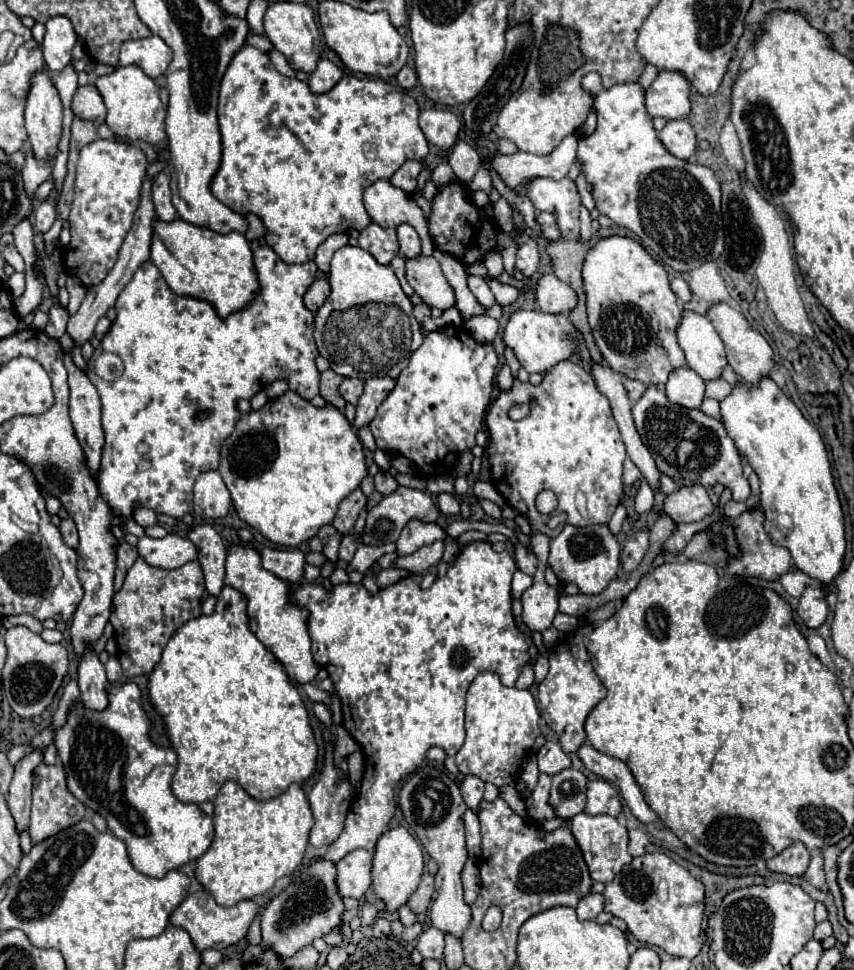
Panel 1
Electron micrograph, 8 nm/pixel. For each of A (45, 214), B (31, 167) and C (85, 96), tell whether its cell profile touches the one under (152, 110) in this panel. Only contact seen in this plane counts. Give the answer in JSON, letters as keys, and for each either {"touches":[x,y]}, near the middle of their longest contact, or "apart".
{"A":"apart","B":"apart","C":{"touches":[103,101]}}

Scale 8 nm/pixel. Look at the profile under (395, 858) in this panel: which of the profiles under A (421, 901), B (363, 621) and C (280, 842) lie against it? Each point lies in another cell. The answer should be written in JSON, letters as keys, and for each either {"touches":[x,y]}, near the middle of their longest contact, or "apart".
{"A":{"touches":[416,888]},"B":{"touches":[378,838]},"C":"apart"}

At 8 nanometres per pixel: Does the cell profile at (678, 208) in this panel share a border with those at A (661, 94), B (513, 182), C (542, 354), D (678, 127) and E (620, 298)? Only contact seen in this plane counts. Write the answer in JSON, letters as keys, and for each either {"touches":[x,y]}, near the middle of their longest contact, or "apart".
{"A":{"touches":[645,105]},"B":{"touches":[576,149]},"C":"apart","D":{"touches":[668,150]},"E":{"touches":[653,255]}}

